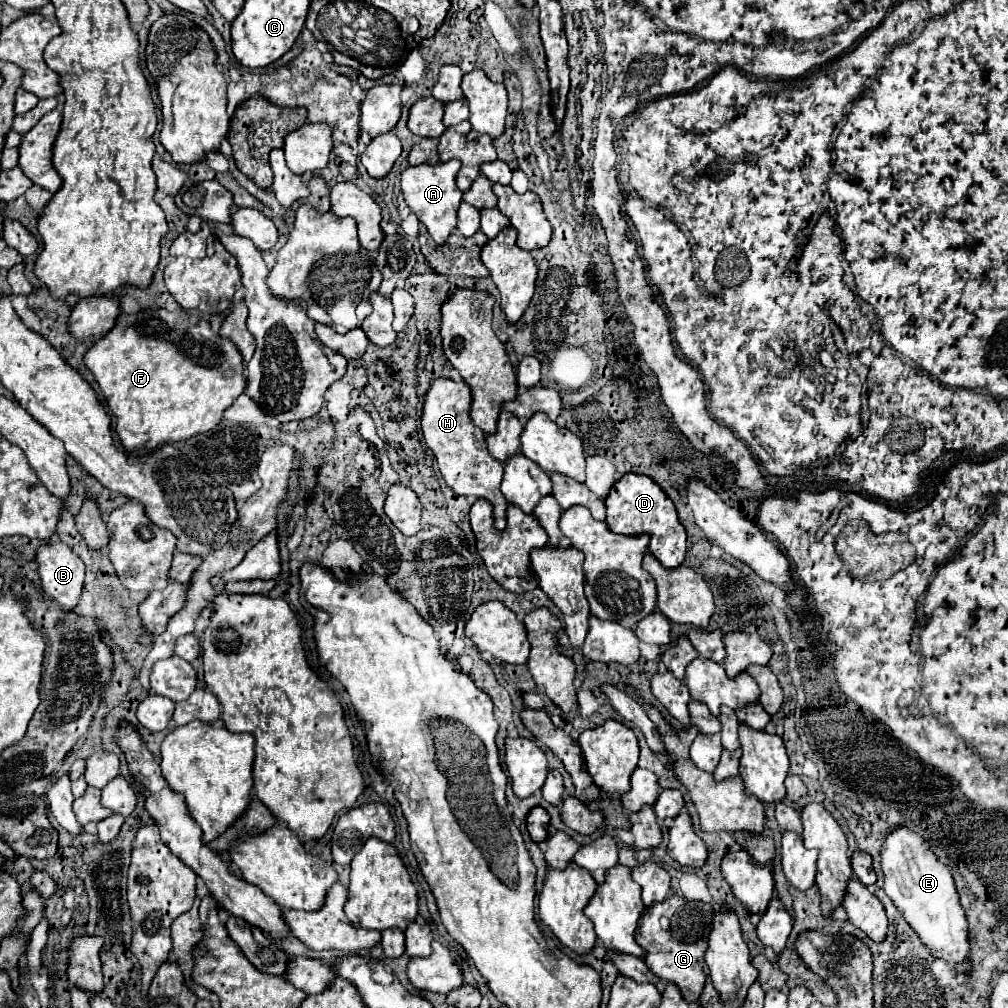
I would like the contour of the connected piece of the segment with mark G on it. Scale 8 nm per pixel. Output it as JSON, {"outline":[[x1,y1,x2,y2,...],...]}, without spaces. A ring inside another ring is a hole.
{"outline":[[676,895,666,899,664,903,654,903,652,907,648,907,644,911,644,919,640,919,640,927,638,927,638,933,636,933,638,945,648,951,646,959,638,959,634,955,614,955,612,951,610,951,610,957,612,957,614,965,618,967,618,971,622,975,634,979,636,983,652,983,662,993,664,987,666,987,666,981,670,981,670,983,680,987,686,1001,698,1001,698,997,704,989,704,983,706,983,704,953,708,949,708,935,712,931,714,915,716,915,716,911,714,911,712,903,686,901,686,899,676,897],[660,915,668,917,670,931,662,929],[674,929,676,929,676,935,674,935],[650,971,654,971,654,973,650,973]]}

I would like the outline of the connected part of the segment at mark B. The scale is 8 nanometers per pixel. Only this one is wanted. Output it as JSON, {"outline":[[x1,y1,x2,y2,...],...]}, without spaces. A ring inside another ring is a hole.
{"outline":[[52,541,36,551,44,593,66,609,74,609,84,587,84,563,64,543]]}

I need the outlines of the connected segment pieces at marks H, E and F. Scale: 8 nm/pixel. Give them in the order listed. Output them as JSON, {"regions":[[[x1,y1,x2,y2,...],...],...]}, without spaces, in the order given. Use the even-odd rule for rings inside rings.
{"regions":[[[452,379,432,381,424,411,422,411,422,433,426,445,434,451,438,469,450,489,464,497,476,497,490,501,494,509,494,525,502,531,506,527,506,509,508,503,500,491,500,481,504,475,504,465,498,463,486,447,486,435,470,419,472,393,466,383,456,383]],[[900,825,892,829,882,843,882,873,886,877,884,891,898,907,906,923,916,931,926,949,946,963,954,965,958,973,970,973,970,937,968,919,960,905,960,897,952,873,932,853,928,839]],[[142,309,134,315,122,313,116,327,106,333,84,357,86,367,98,381,104,397,108,399,110,413,118,417,116,433,126,451,156,449,162,443,190,439,198,433,214,429,224,411,246,389,244,359,230,339,222,339,210,329,210,323,184,309]]]}

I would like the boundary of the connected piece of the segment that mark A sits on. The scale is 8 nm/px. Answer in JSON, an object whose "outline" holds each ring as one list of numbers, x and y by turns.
{"outline":[[450,159,446,163,436,163,436,165,424,163,424,165,408,167,400,177,402,193,408,207,428,227,428,233,438,245,444,243,450,237,450,233,456,229,456,209,462,201,462,191,456,187,458,169,460,169,460,163]]}

